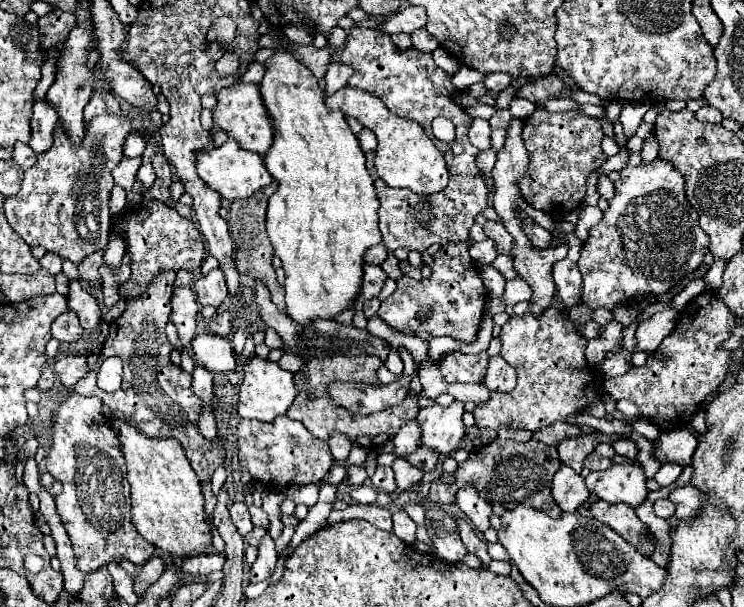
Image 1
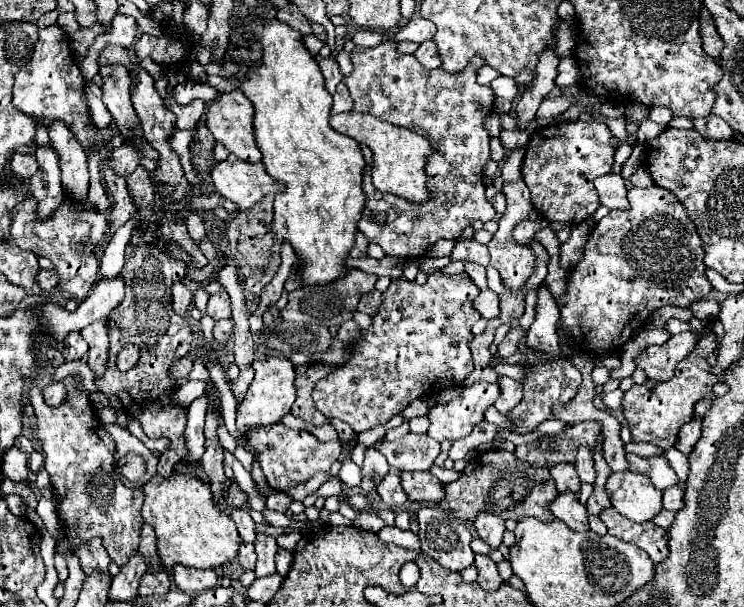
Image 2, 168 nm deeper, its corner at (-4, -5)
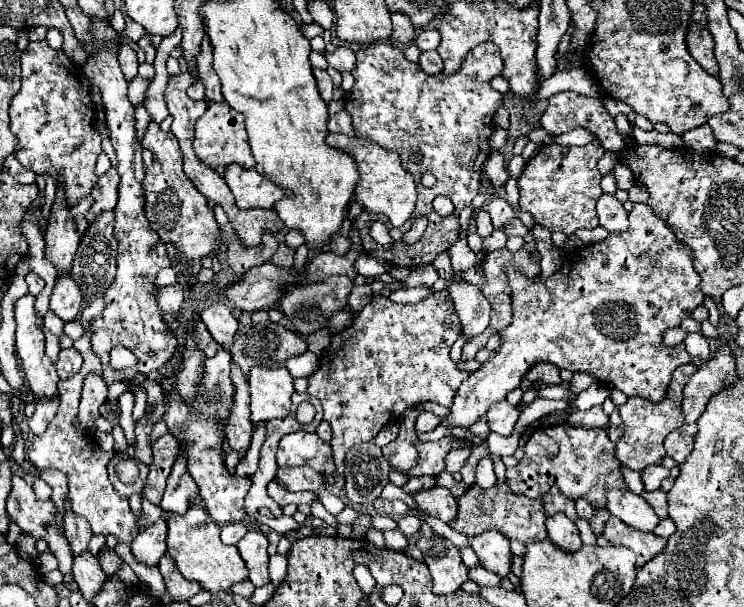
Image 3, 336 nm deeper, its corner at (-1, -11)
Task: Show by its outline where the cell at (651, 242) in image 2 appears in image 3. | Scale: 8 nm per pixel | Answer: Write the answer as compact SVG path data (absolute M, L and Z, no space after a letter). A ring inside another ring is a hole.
M645 203L633 205L629 223L627 231L611 233L611 237L601 243L581 247L573 259L545 281L537 277L531 279L511 265L505 267L511 287L513 321L499 333L499 349L463 381L453 399L449 417L445 417L433 431L417 433L419 441L439 441L445 435L451 435L447 429L449 425L473 425L483 413L487 413L491 403L503 401L509 391L517 389L525 373L537 363L551 363L559 369L589 373L603 385L623 391L627 397L641 397L651 403L665 399L673 371L681 365L693 363L693 359L687 355L683 343L667 347L663 343L663 333L671 327L679 327L683 319L691 317L693 309L703 303L705 295L699 291L699 273L693 269L691 253L687 247L677 243L675 235L667 229L667 223L663 223L651 207Z

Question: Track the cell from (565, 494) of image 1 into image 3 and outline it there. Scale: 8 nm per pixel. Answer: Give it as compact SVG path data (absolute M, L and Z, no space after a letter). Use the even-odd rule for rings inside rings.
M553 515L547 519L547 539L567 551L567 553L573 553L577 549L581 549L581 537L579 537L579 531L577 531L577 525L571 523L565 515Z

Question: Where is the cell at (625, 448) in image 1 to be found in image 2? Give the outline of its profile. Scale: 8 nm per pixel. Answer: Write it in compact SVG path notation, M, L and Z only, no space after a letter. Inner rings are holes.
M628 453L628 469L648 475L654 483L656 489L664 491L668 487L674 487L678 483L676 473L672 471L672 467L668 465L668 461L664 457L640 457L636 453Z

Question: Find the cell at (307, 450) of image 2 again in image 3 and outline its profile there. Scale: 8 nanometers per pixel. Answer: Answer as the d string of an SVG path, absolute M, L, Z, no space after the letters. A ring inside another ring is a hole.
M295 431L281 439L277 451L279 467L299 467L309 465L323 475L331 475L335 471L331 447L323 443L317 433Z

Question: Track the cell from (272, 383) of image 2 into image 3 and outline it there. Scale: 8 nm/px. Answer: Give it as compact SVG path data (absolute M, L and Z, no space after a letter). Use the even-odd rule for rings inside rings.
M253 367L249 375L251 423L287 417L291 409L293 377L285 367Z

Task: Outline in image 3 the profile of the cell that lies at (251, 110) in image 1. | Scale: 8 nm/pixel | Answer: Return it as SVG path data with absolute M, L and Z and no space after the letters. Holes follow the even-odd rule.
M211 103L207 107L205 115L199 117L199 121L195 125L193 149L195 149L197 159L201 163L205 163L207 167L213 167L213 169L217 169L219 165L231 165L231 163L237 163L245 169L255 167L255 159L251 155L249 141L247 141L243 115L237 113L235 109L231 109L227 103Z

